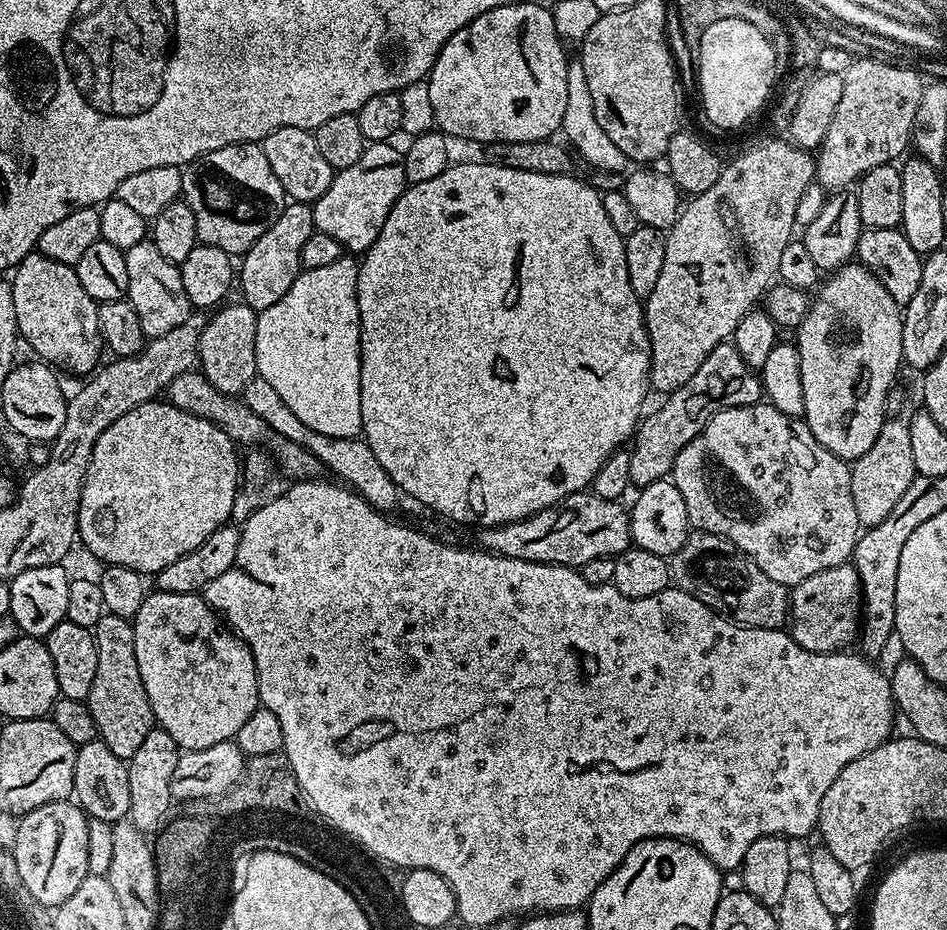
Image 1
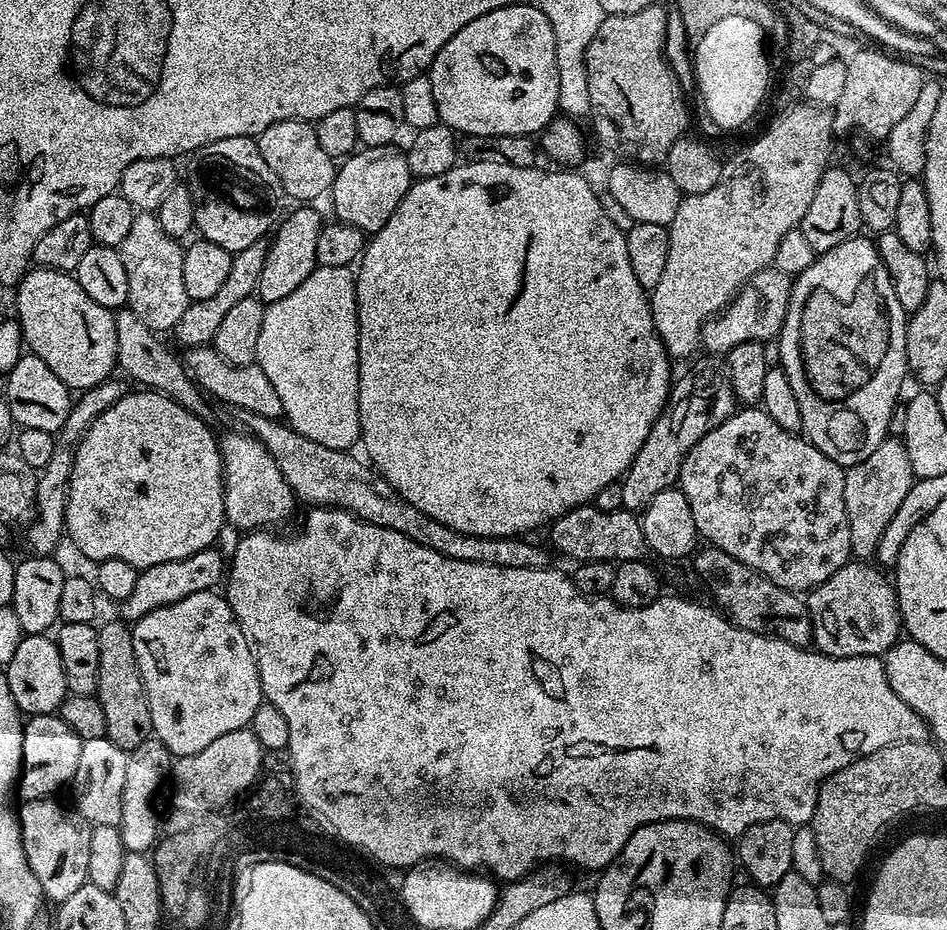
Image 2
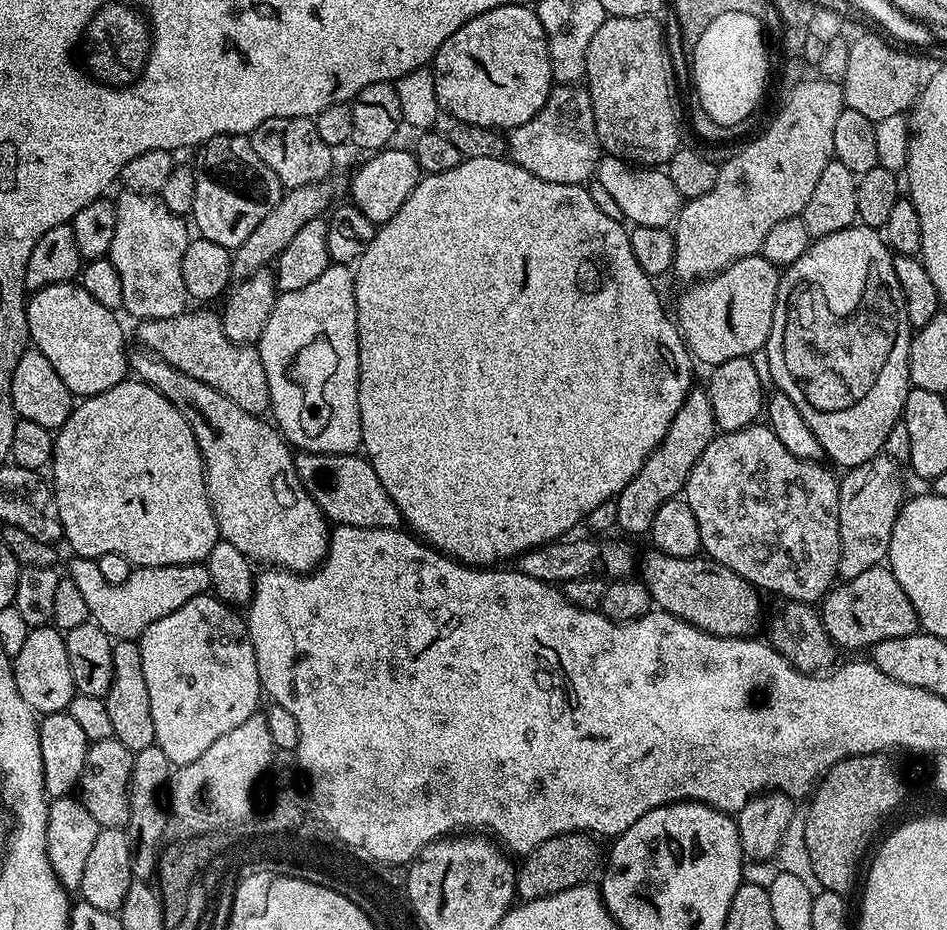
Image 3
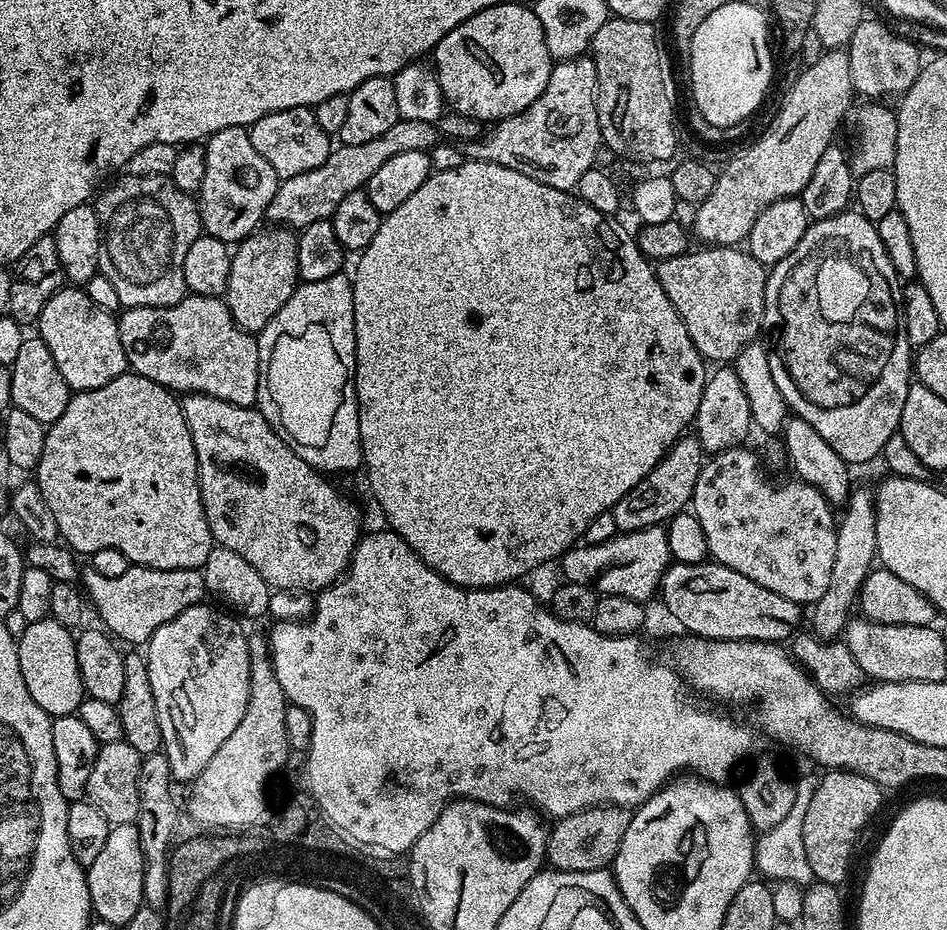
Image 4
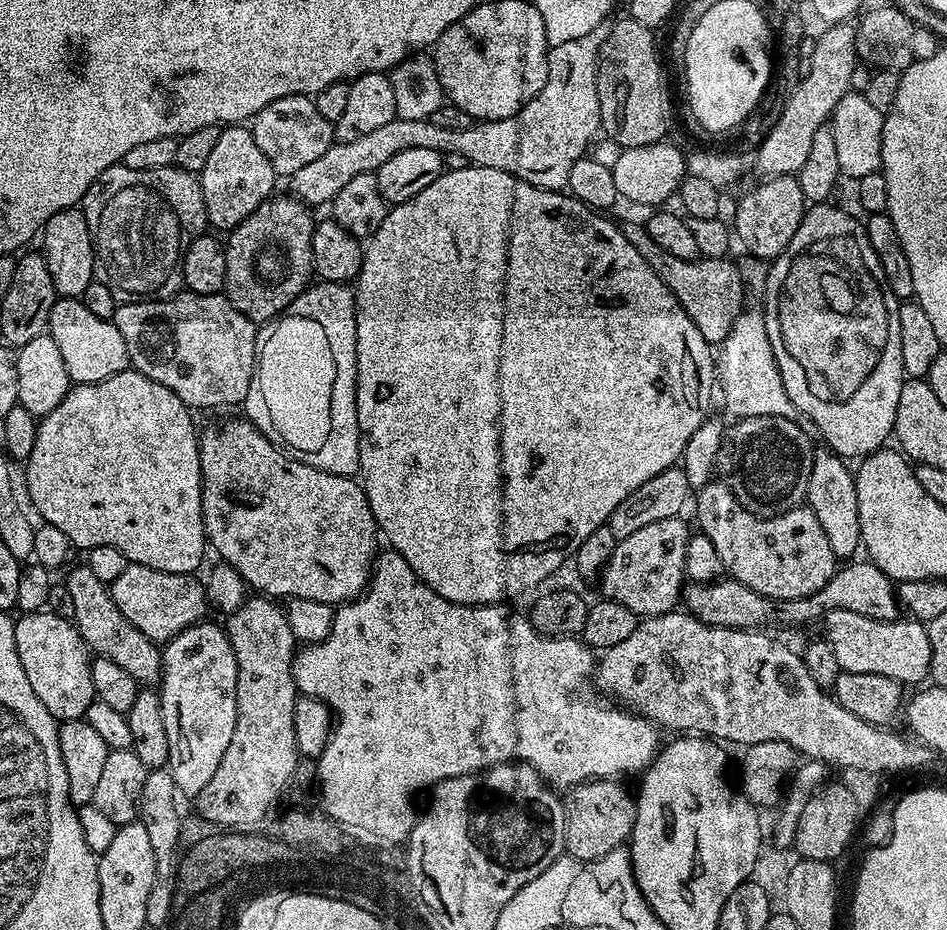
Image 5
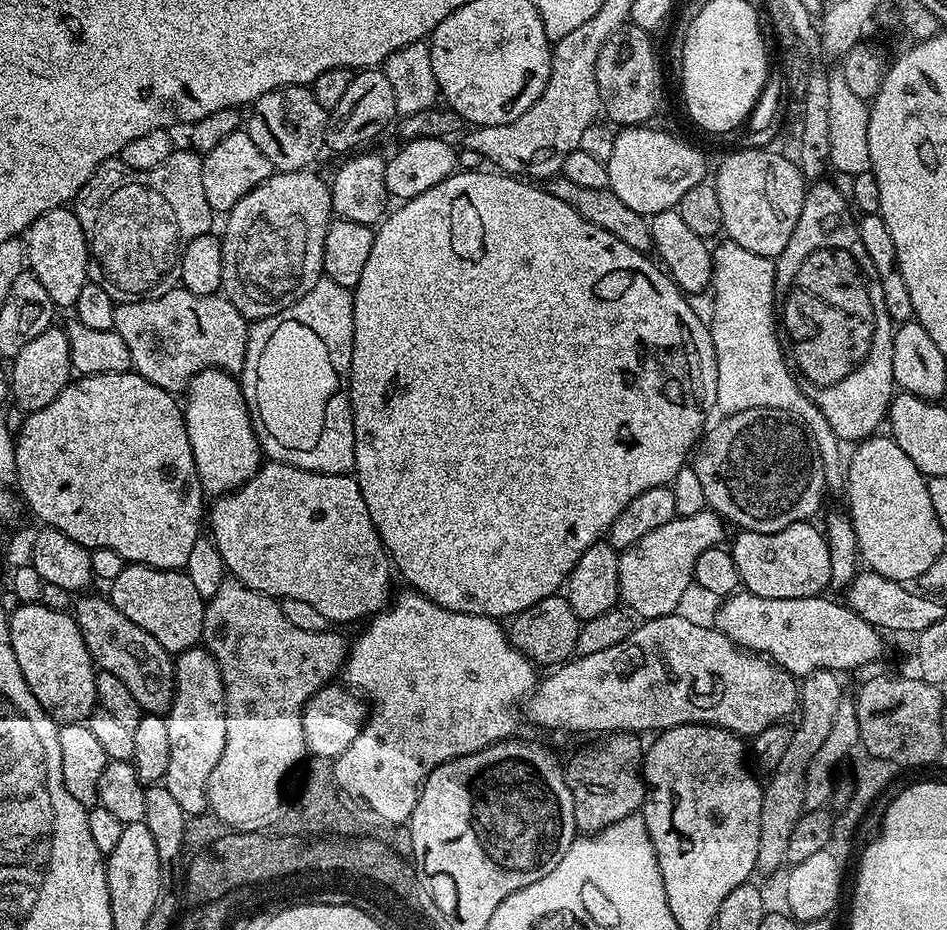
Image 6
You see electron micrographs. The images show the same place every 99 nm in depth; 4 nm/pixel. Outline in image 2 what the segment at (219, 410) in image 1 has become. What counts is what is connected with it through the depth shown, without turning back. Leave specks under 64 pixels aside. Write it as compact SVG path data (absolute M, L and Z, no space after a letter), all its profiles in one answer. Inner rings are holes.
M240 412L238 418L244 423L241 424L243 431L262 442L266 450L270 450L270 458L278 462L282 478L286 478L290 490L301 505L341 508L368 524L386 526L386 530L398 530L398 534L406 534L406 538L435 550L437 554L446 554L446 558L458 558L458 562L478 562L482 566L502 566L510 570L549 567L549 549L531 544L528 538L486 538L462 534L458 530L450 530L450 526L442 526L442 522L430 518L430 514L422 514L422 510L410 506L410 502L406 502L406 498L402 498L402 494L398 494L398 490L394 490L394 486L390 486L390 482L386 482L375 468L363 459L360 461L358 457L351 456L351 451L322 446L322 442L314 442L314 438L298 434L283 419L271 420L262 418L262 414L249 412Z

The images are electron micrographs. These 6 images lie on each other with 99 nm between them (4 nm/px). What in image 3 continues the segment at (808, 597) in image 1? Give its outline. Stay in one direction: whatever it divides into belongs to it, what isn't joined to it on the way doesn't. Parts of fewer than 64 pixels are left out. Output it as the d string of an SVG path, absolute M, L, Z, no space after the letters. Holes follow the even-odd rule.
M887 566L865 570L863 574L858 574L858 578L850 578L837 583L824 597L818 611L826 626L826 634L830 634L830 638L840 650L844 650L844 648L868 650L872 645L882 642L886 638L906 638L910 634L921 631L920 619L910 598L906 598L906 590L902 590L902 586L898 586L898 578L894 578L892 569Z

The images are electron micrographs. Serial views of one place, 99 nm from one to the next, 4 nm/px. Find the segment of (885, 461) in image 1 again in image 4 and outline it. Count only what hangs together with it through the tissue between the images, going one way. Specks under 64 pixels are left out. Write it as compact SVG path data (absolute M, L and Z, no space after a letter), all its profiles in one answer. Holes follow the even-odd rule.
M853 487L852 493L848 495L848 503L843 505L838 516L834 567L830 569L830 586L826 586L826 594L822 594L822 598L818 598L810 608L810 612L812 612L810 631L819 640L834 640L843 633L853 615L854 605L857 603L860 594L860 587L864 585L864 579L877 563L877 546L876 498L873 489L871 487Z

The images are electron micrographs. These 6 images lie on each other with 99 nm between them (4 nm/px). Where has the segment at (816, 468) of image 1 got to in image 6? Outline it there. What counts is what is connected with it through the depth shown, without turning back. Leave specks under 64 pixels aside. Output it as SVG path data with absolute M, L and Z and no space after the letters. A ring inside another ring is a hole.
M812 522L797 523L777 533L737 531L730 551L734 566L738 566L741 585L747 591L758 594L758 598L810 598L821 595L830 585L830 550L824 541L823 531L814 525Z

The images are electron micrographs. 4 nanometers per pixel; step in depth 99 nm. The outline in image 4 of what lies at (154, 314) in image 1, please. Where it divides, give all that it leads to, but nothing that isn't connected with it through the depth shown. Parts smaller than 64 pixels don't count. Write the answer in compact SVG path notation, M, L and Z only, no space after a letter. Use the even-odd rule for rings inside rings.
M124 174L116 179L94 200L102 233L99 275L110 278L118 294L118 302L124 308L174 306L179 300L183 300L188 292L186 278L182 274L182 262L186 262L186 250L190 250L190 246L194 246L194 242L202 234L200 205L189 193L178 190L178 186L174 186L172 179L167 176Z

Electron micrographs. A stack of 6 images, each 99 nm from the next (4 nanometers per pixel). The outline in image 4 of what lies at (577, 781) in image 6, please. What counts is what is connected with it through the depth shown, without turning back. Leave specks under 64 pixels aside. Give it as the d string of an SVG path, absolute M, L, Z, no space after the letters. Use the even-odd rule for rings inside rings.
M615 806L583 808L580 812L559 817L548 833L547 863L558 872L608 868L618 854L618 846L622 846L622 834L626 834L629 819L625 809Z

